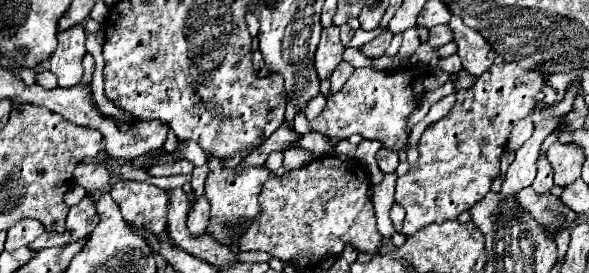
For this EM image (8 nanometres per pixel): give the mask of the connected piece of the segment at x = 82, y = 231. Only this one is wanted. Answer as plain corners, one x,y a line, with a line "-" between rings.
84,196
76,206
70,208
68,212
68,218
66,218
66,230
72,232
70,236
70,242
76,242
76,240
82,240
86,238
100,222
100,216
96,212
96,204
92,200
92,196

